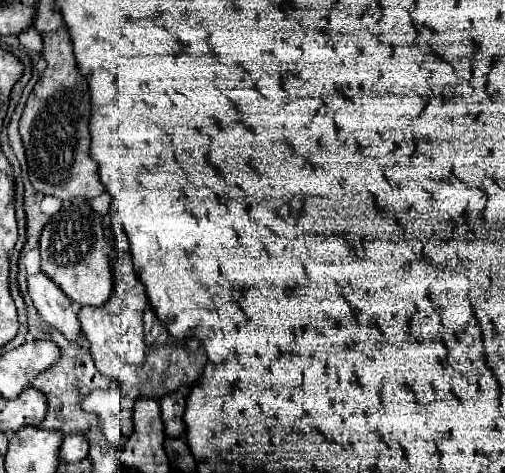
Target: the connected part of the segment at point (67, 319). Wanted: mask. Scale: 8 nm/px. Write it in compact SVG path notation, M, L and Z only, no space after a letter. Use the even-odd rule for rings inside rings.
M44 273L30 275L28 293L30 293L32 303L38 311L38 315L42 317L42 321L48 323L50 327L58 329L68 341L74 341L76 345L80 345L82 331L80 331L78 317L74 313L72 301L66 301L66 297L58 289L58 285L54 285L54 281L44 277Z

